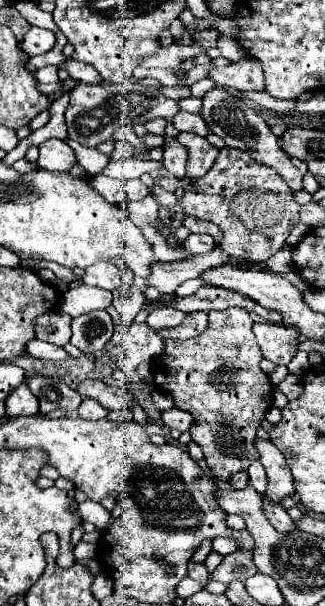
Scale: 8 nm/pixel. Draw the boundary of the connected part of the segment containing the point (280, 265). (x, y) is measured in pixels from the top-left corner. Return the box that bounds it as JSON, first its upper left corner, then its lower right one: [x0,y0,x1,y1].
[259,247,293,275]

